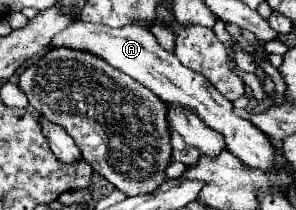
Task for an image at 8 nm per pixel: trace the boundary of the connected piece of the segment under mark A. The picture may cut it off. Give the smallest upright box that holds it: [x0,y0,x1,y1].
[51,22,277,172]

